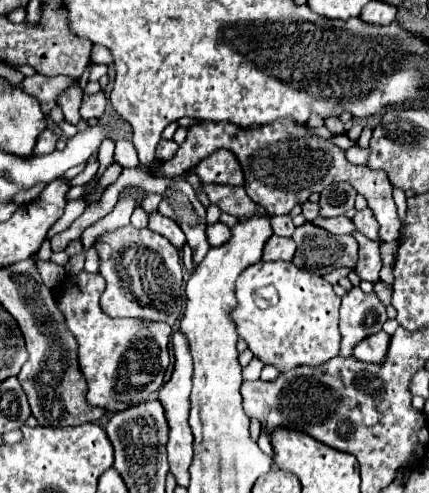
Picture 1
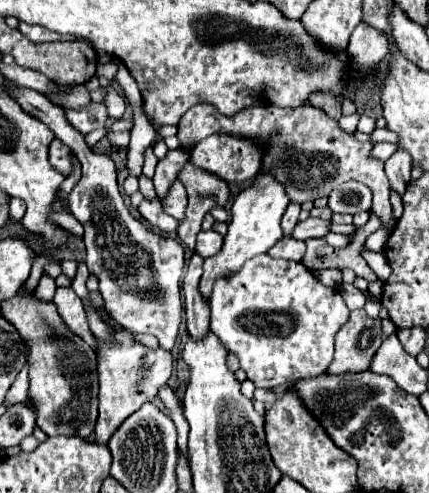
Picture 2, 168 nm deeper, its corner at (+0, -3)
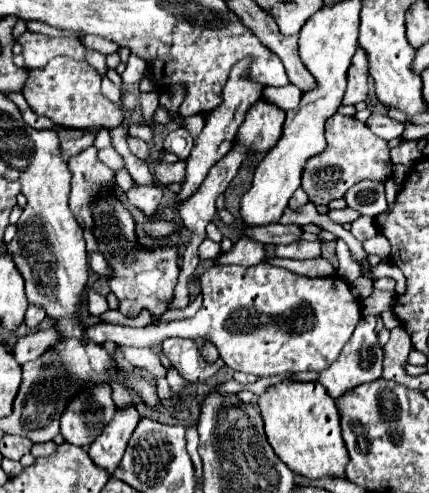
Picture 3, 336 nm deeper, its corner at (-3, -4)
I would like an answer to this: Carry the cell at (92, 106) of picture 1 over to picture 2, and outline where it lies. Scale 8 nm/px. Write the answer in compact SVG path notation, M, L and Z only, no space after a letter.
M90 103L80 111L66 111L66 119L70 121L72 127L76 127L76 131L80 131L82 135L88 135L94 129L104 127L108 119L108 111L104 103Z

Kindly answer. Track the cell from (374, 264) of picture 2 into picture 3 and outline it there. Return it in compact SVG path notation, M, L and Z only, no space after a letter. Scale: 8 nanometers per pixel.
M359 216L353 224L351 224L351 234L359 240L365 242L369 238L373 238L377 234L377 226L375 226L375 218L367 218L367 216Z

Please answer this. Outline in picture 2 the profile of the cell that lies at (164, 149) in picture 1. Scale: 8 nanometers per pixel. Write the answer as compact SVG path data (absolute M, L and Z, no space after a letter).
M176 149L169 150L168 155L162 161L158 161L156 175L152 177L158 199L164 199L168 195L170 185L173 184L178 173L187 163L187 160L189 160L189 153L183 149Z

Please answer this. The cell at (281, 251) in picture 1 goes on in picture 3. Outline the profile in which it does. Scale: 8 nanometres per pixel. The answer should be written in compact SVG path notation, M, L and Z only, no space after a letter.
M299 240L299 242L287 244L287 246L275 246L275 256L277 258L295 258L295 260L319 258L321 256L321 244Z

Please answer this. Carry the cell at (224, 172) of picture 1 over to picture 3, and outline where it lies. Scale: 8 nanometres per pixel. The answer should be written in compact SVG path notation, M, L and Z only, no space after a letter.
M259 100L247 112L247 118L237 130L233 146L245 146L249 156L267 154L283 134L285 112L265 100Z

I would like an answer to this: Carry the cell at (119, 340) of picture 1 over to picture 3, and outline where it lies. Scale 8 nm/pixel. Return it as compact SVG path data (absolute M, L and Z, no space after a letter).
M135 404L123 406L115 410L113 420L105 426L101 436L95 438L95 442L89 446L89 456L97 466L103 466L105 470L113 472L127 448L127 440L137 426L139 412Z

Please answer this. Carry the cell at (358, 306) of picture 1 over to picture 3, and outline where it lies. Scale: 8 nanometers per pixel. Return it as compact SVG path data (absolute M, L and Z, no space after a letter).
M363 316L353 336L349 338L349 344L345 344L345 348L341 350L339 358L319 374L319 382L325 386L329 396L337 398L341 396L341 392L355 388L357 384L377 380L381 372L383 372L383 348L379 346L379 338L375 334L375 316Z

